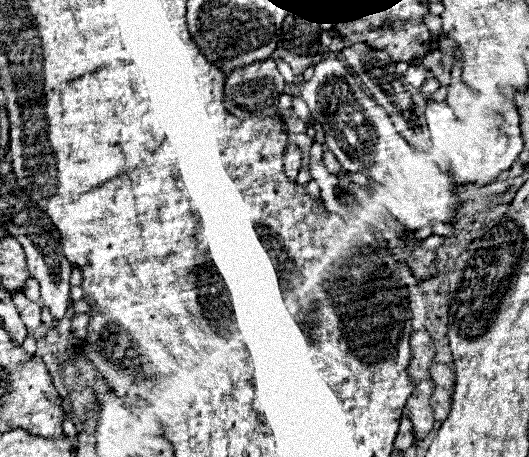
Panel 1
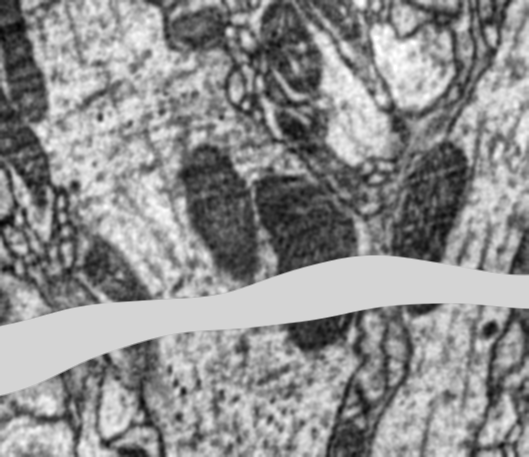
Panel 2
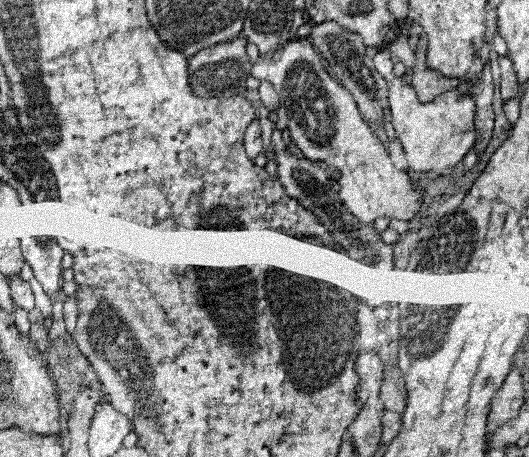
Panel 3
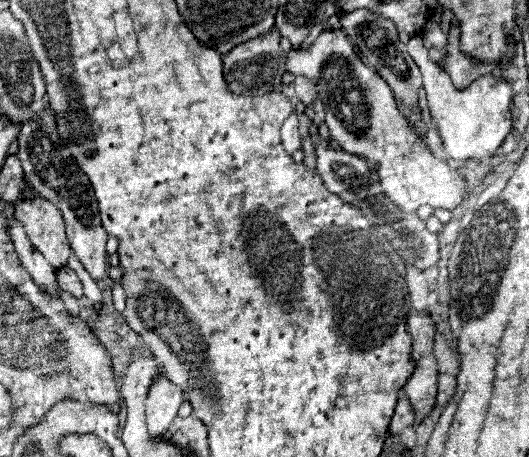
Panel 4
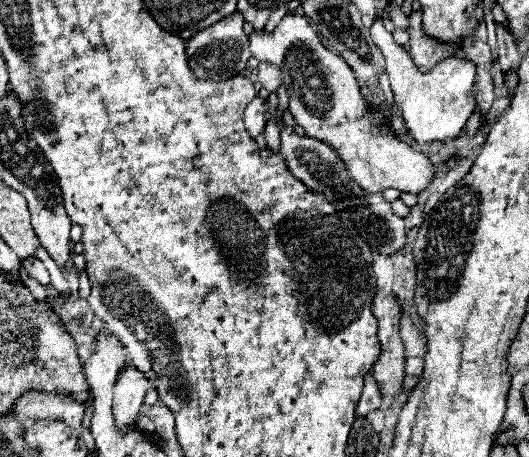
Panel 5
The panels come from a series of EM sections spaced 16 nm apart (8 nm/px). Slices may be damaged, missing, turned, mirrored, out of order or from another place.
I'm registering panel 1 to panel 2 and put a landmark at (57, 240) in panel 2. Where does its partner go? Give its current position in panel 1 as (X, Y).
(70, 315)

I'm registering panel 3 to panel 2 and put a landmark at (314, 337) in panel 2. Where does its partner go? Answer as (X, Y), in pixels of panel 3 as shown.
(309, 380)

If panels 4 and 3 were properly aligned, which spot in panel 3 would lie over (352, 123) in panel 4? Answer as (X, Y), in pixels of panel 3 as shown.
(315, 132)

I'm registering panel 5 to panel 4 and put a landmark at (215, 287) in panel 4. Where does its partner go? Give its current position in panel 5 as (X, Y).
(180, 273)

